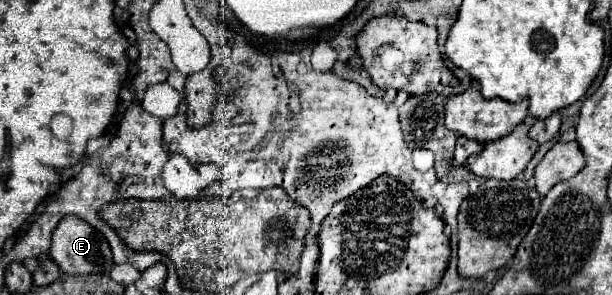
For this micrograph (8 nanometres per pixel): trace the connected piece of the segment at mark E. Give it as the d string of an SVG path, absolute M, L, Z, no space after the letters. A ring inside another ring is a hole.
M75 214L63 216L63 220L57 224L57 228L53 232L49 256L67 274L91 274L91 272L109 274L109 270L113 266L111 248L107 244L105 236L99 230L95 230L91 224L87 224L85 220L77 218Z

